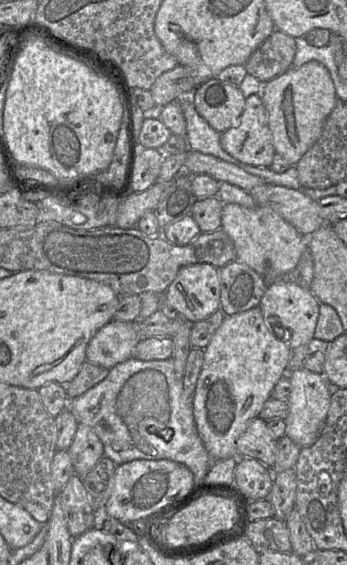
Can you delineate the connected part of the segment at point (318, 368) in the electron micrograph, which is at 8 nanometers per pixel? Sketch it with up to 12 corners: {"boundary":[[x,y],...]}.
{"boundary":[[312,338],[292,349],[288,372],[323,374],[329,342]]}

